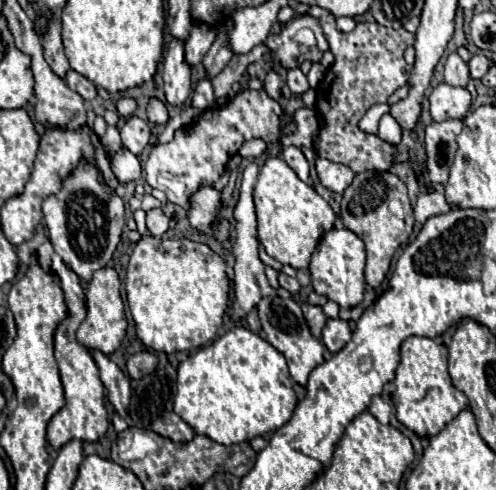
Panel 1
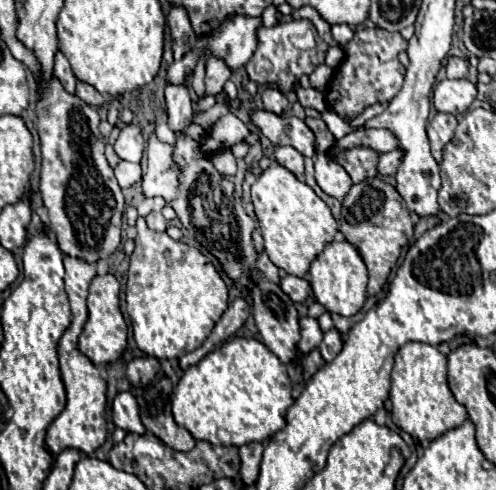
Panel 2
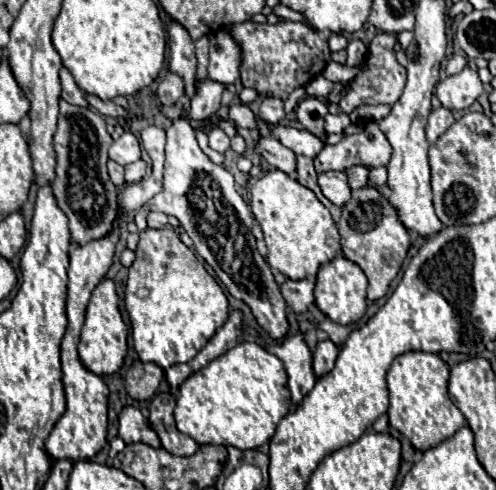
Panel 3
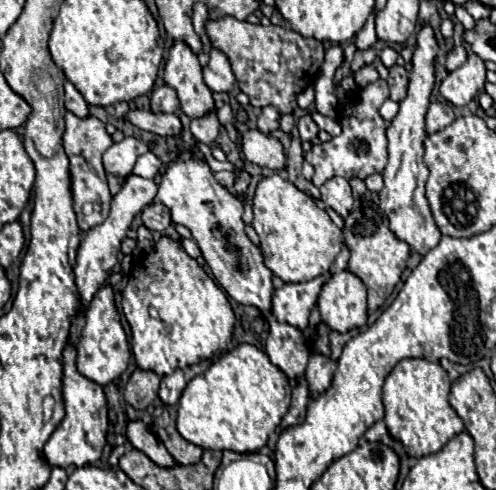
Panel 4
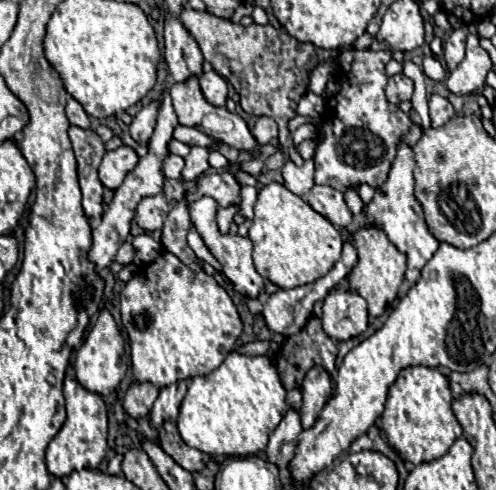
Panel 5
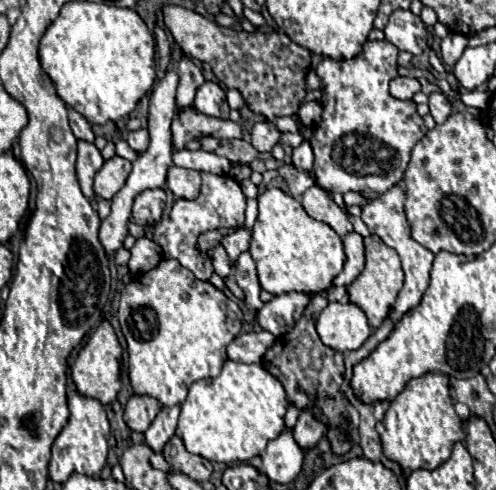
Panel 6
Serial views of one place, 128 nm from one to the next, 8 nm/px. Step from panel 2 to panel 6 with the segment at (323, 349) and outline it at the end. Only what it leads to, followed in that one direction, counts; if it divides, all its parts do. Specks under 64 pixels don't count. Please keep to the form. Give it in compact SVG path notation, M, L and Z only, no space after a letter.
M310 408L302 410L300 416L298 416L298 422L294 426L294 436L296 436L296 442L300 444L300 448L312 448L318 444L318 440L324 436L324 422L320 422Z

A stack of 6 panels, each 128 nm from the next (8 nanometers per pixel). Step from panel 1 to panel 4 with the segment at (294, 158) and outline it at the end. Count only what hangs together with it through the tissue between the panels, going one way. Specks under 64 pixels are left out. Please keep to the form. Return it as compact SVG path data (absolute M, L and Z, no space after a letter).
M248 130L242 136L242 152L244 158L252 164L266 166L272 170L286 168L286 154L280 140L260 130Z

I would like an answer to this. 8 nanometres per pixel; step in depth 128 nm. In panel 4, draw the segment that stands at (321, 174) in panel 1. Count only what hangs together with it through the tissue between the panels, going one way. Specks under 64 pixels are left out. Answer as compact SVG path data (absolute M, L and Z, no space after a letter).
M332 178L320 186L320 200L338 212L342 218L352 210L352 192L346 178Z

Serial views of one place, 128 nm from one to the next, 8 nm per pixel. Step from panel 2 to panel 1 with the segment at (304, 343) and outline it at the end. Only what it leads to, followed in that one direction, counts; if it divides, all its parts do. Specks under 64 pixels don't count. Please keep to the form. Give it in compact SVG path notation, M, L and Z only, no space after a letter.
M302 302L300 306L302 306L304 318L306 318L308 326L312 328L312 332L314 332L316 336L320 336L322 328L324 328L324 324L326 324L326 316L324 316L322 308L320 308L320 306L312 306L312 304L308 304L308 302Z

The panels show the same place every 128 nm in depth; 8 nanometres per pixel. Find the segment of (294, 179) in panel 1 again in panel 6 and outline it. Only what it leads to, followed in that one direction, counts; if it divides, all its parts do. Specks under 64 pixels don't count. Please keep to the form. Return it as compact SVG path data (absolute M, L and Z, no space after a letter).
M268 188L264 194L258 196L258 220L252 228L252 244L250 254L256 262L256 274L260 286L270 294L284 294L284 292L326 292L332 286L334 276L344 266L344 248L342 238L324 222L314 220L306 214L304 206L292 198L290 194L282 192L280 188Z

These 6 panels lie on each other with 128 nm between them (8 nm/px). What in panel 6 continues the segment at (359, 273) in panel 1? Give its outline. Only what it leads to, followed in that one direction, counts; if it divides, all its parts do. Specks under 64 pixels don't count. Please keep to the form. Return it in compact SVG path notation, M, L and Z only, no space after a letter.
M328 302L316 322L316 330L320 334L320 340L326 346L336 348L338 352L360 348L372 334L366 314L352 302Z

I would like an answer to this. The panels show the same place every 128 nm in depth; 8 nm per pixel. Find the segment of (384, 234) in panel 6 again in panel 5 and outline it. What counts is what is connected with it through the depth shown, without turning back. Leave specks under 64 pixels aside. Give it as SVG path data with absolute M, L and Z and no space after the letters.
M400 136L396 140L396 156L390 164L390 172L384 184L376 188L374 198L368 204L368 222L382 228L388 236L388 240L408 256L408 270L406 270L406 280L408 284L416 284L420 278L420 270L424 264L434 256L438 250L440 242L432 236L424 222L422 206L414 196L414 170L416 170L416 154L414 148L406 142L406 136Z

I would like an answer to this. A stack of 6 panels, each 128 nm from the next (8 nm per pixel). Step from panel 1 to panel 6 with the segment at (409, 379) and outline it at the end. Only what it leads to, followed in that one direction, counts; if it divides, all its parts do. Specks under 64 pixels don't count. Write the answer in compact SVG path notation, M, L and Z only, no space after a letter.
M424 374L408 380L404 390L390 402L382 422L386 428L382 434L384 454L398 462L404 470L434 470L448 460L452 446L464 440L462 422L454 412L446 374Z

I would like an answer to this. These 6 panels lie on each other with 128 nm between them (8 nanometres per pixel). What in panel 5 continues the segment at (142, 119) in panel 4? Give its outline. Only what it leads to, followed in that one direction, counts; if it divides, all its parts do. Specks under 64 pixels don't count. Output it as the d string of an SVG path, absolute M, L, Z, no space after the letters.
M178 124L172 132L172 136L188 146L210 146L210 148L218 148L218 142L210 136L204 136L200 130L196 128L190 128L190 126L182 126Z

